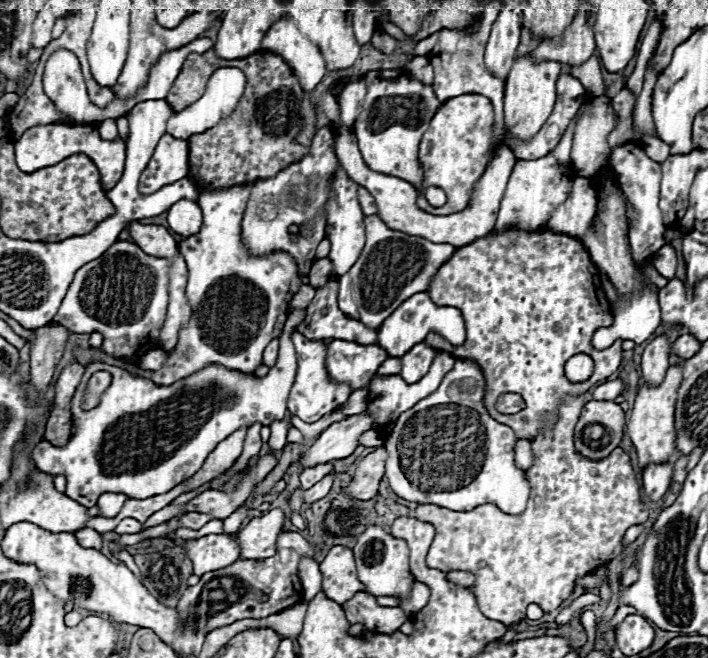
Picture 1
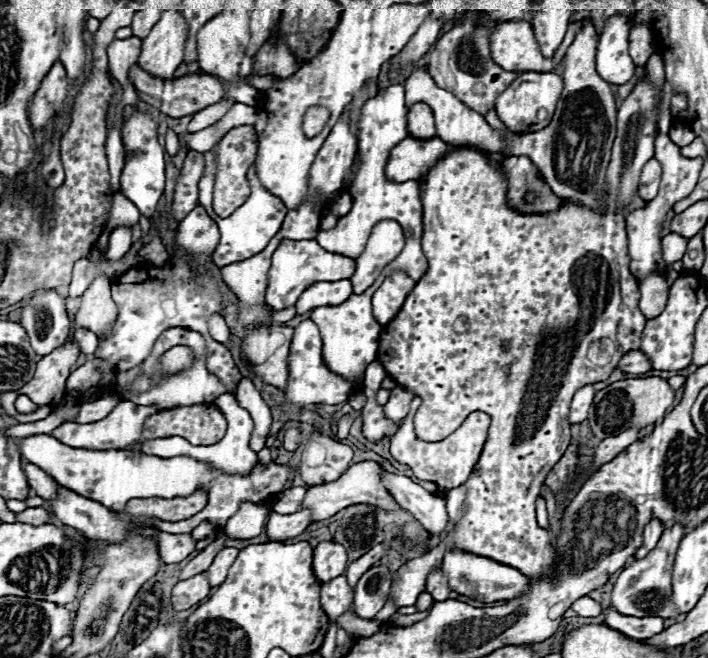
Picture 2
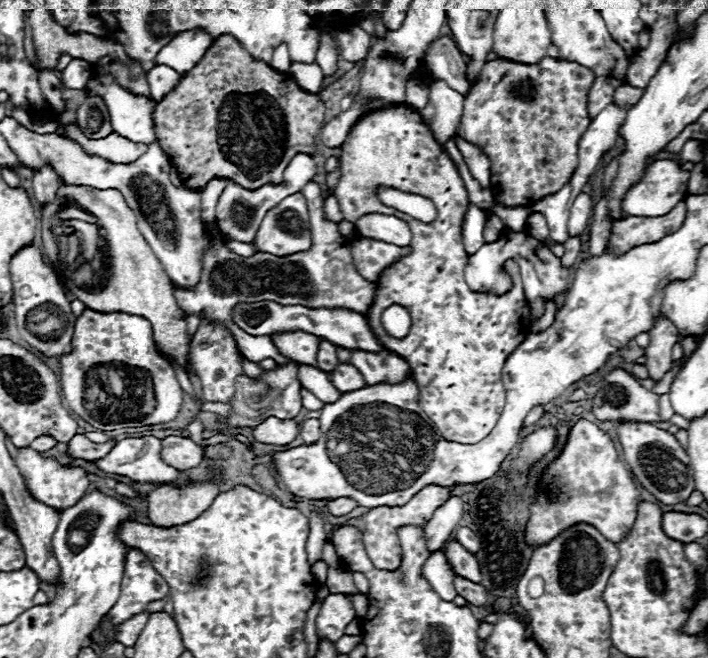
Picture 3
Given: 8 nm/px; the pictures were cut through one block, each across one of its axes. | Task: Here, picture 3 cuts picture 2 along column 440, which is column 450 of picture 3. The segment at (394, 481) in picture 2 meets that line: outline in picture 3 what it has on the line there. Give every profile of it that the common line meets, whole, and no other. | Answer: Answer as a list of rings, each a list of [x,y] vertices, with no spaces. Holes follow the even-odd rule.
[[[450,496],[450,500],[446,500],[446,504],[442,504],[438,512],[434,512],[432,520],[428,520],[422,526],[426,532],[426,548],[430,554],[438,552],[450,538],[450,534],[462,518],[462,510],[462,500],[458,496]]]

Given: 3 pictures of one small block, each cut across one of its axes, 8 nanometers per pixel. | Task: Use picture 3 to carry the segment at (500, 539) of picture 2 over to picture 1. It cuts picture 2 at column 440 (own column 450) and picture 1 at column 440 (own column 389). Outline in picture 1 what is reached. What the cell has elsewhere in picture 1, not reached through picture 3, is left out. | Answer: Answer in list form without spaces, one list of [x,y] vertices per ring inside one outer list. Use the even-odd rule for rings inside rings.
[[[462,94],[442,104],[420,142],[420,162],[424,168],[424,184],[440,186],[448,196],[448,204],[434,208],[418,196],[420,210],[428,214],[450,214],[466,208],[472,184],[482,176],[492,156],[492,124],[492,104],[482,94]],[[514,228],[502,234],[488,234],[466,248],[458,248],[454,256],[436,272],[426,292],[436,306],[458,308],[466,326],[466,340],[462,346],[452,346],[436,332],[426,336],[428,344],[436,350],[454,354],[456,358],[476,360],[486,378],[484,404],[490,416],[510,426],[518,438],[532,440],[542,426],[542,418],[558,408],[562,396],[584,394],[598,380],[614,374],[622,362],[622,340],[616,340],[606,350],[594,350],[590,344],[592,334],[598,328],[612,326],[612,310],[600,286],[598,268],[590,260],[584,244],[572,236],[558,236],[546,228],[538,228],[538,232],[522,232]],[[574,354],[588,354],[594,360],[594,372],[584,382],[570,382],[564,374],[564,364]],[[506,392],[520,394],[526,402],[526,408],[516,414],[500,414],[496,410],[496,400]]]

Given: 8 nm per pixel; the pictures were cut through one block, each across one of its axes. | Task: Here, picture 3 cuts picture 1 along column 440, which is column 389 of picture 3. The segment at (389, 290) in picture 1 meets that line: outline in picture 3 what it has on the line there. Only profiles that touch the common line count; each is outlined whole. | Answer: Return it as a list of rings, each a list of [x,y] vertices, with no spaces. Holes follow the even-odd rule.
[[[356,236],[354,240],[350,240],[350,252],[352,252],[354,266],[356,266],[358,274],[364,280],[378,282],[378,276],[382,274],[384,268],[398,262],[402,256],[410,254],[410,246],[398,248],[394,244],[366,240],[362,236]]]

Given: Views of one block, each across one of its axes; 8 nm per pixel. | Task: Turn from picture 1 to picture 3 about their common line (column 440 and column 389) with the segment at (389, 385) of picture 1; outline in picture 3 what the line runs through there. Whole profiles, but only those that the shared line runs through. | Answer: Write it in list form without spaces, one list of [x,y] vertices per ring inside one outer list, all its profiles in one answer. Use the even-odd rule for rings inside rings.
[[[350,350],[350,364],[354,364],[358,372],[362,372],[368,386],[378,382],[402,382],[410,372],[406,360],[386,350],[382,352]]]

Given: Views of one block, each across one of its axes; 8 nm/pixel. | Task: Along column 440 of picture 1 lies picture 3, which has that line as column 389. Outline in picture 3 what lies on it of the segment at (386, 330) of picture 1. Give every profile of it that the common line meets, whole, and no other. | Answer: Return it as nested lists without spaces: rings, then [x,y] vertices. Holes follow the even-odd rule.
[[[392,304],[392,306],[388,306],[384,310],[382,326],[384,326],[388,336],[404,338],[410,332],[410,324],[412,324],[412,318],[410,318],[410,314],[408,314],[408,310],[404,306]]]

